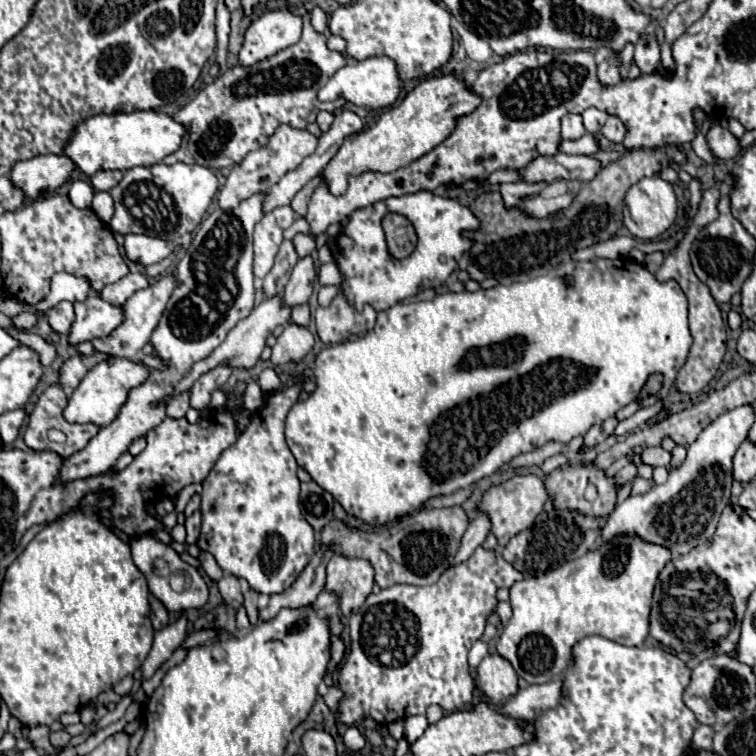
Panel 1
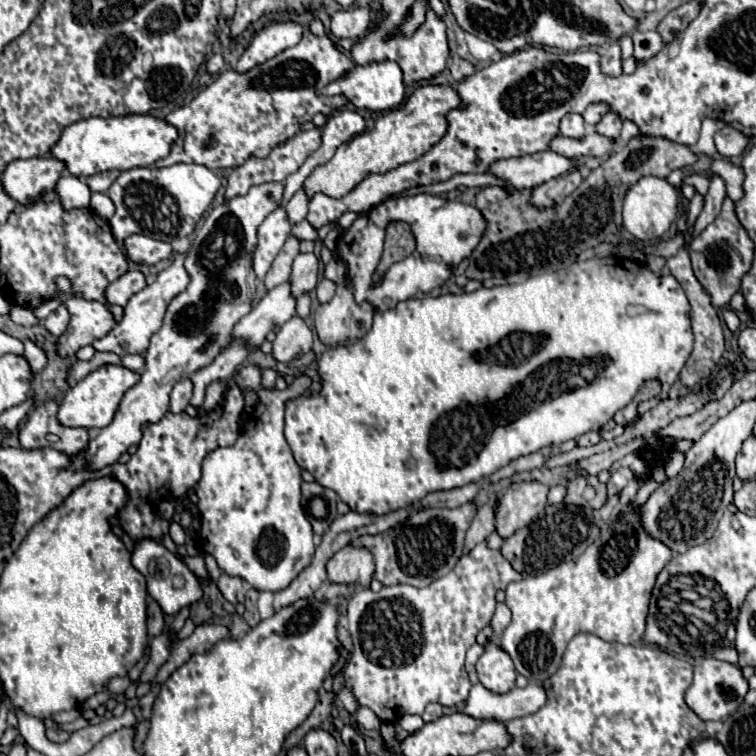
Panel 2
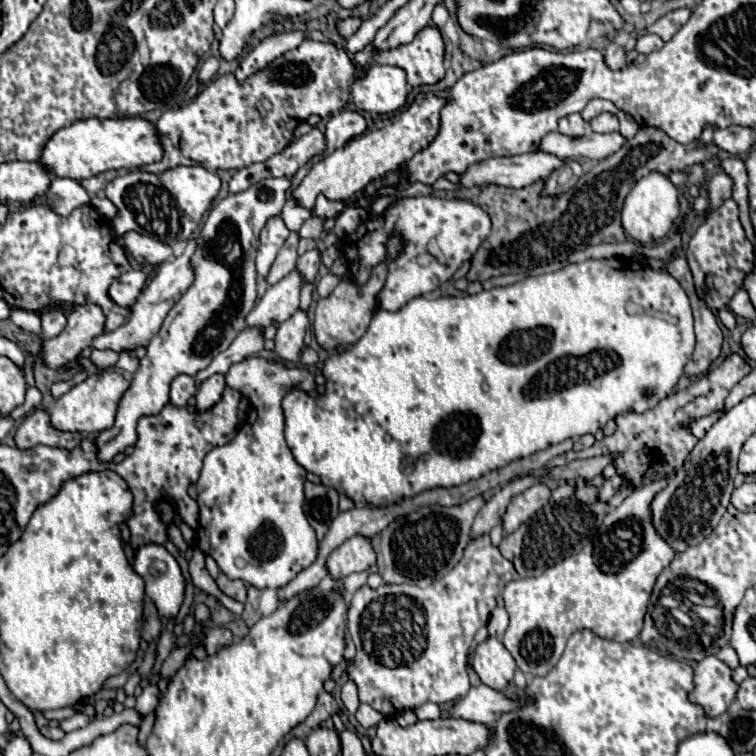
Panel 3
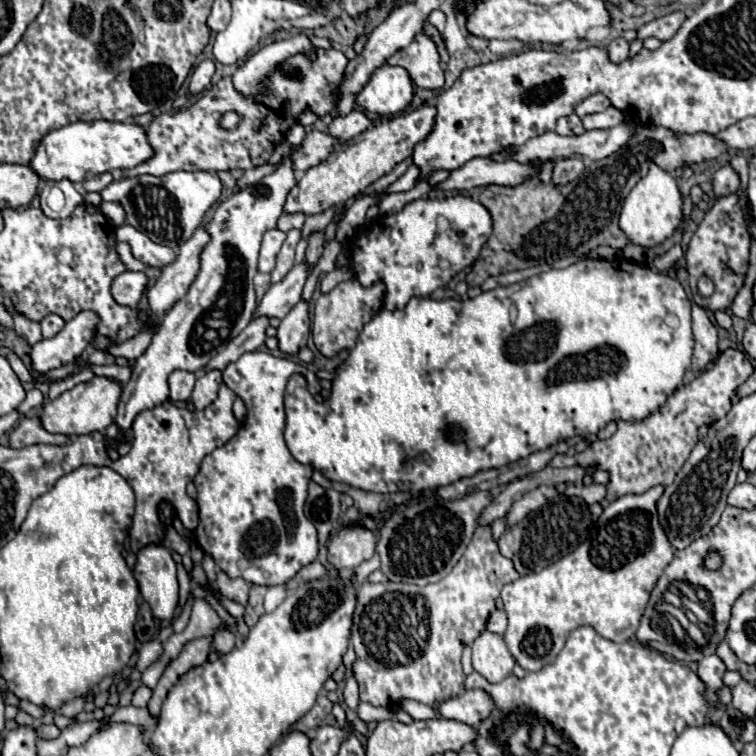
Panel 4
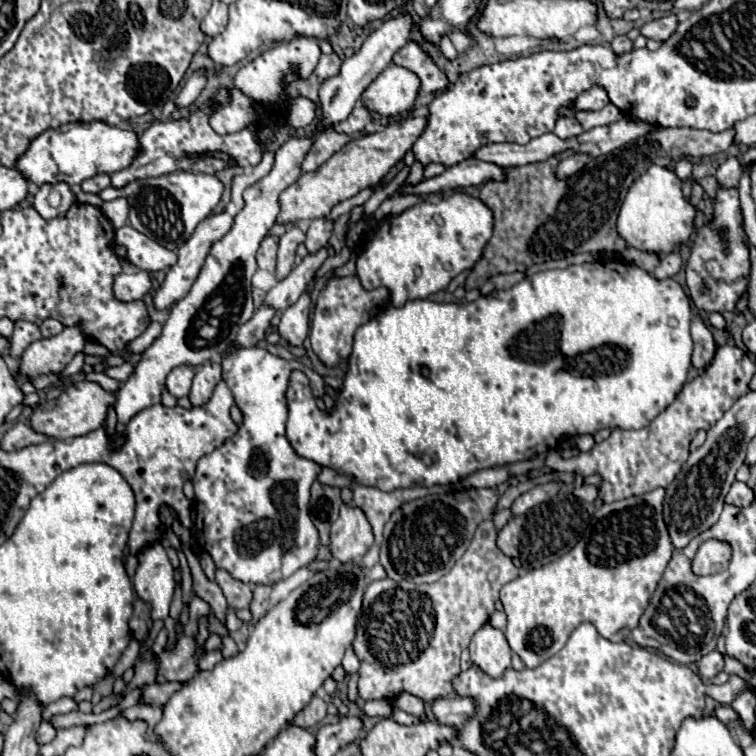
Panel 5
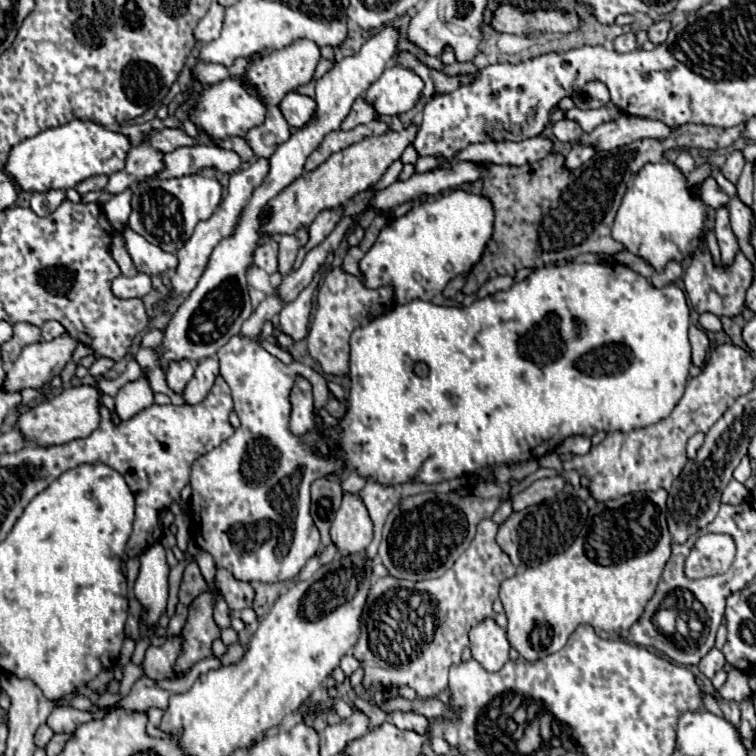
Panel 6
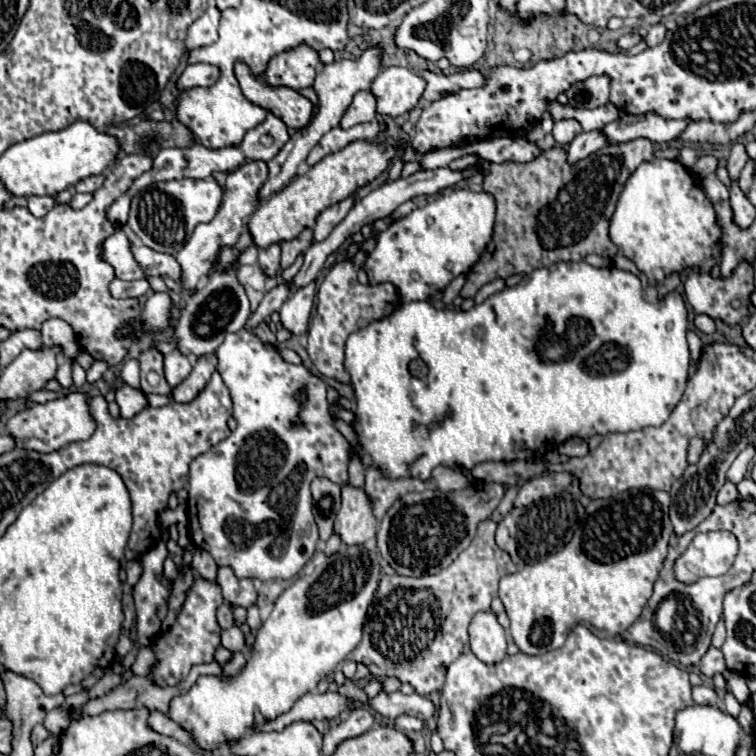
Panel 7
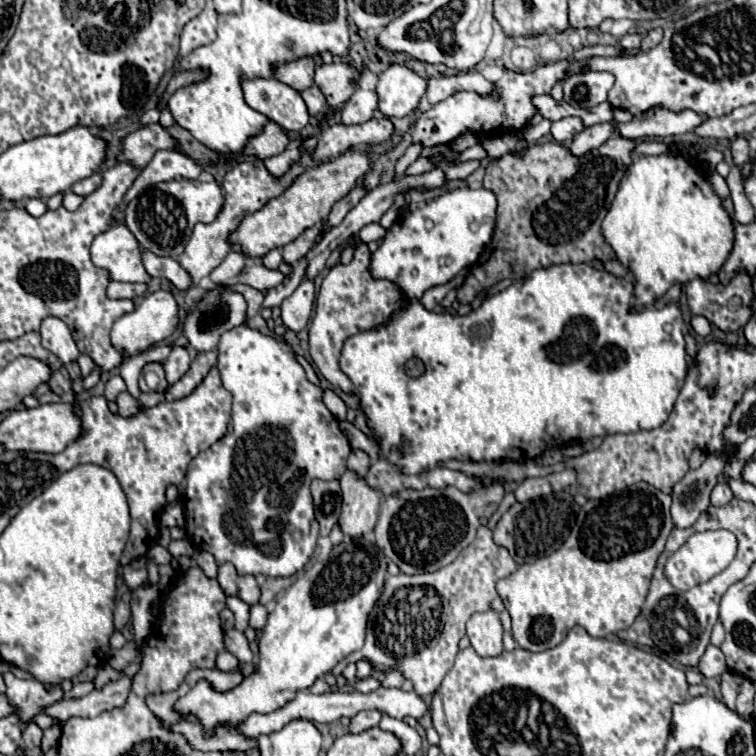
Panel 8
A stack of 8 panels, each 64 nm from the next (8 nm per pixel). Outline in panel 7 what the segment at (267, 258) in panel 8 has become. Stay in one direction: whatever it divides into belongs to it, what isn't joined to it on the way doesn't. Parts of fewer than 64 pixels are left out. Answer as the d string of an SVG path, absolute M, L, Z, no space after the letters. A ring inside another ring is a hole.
M270 244L258 252L258 266L264 270L266 276L274 276L280 270L280 246Z

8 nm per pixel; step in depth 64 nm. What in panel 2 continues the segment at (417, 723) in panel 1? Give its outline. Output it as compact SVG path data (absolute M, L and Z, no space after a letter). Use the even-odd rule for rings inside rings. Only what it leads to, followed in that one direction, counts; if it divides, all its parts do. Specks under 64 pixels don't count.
M402 716L400 720L398 720L398 724L406 730L406 732L418 732L422 726L424 726L424 720L422 720L422 716Z

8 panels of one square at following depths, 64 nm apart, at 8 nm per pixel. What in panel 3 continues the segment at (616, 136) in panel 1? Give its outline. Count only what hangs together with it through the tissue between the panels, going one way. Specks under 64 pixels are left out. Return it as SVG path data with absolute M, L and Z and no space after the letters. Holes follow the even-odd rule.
M604 112L600 116L596 116L592 122L590 122L592 130L594 132L618 132L618 118L610 112Z

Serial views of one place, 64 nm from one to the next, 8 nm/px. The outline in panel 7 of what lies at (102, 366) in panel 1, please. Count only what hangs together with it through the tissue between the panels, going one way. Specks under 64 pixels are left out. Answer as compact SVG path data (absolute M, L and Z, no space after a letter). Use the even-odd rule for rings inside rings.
M70 392L64 398L56 398L46 404L34 404L8 420L8 432L14 436L18 448L38 450L38 452L52 452L70 442L88 440L96 430L96 420L92 420L92 412L88 408L88 396L84 392Z

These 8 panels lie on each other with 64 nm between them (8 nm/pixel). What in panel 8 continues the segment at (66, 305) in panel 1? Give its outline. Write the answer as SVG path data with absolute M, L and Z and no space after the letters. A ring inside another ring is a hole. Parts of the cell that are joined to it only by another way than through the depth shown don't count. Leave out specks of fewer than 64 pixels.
M46 318L42 322L40 334L42 334L42 346L54 352L64 364L78 358L80 350L76 348L76 342L72 340L72 332L60 318Z

